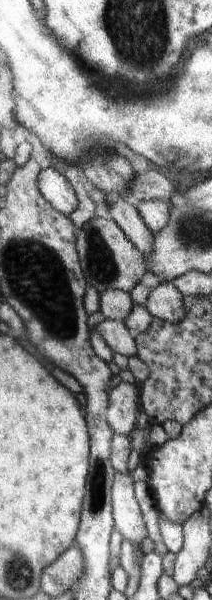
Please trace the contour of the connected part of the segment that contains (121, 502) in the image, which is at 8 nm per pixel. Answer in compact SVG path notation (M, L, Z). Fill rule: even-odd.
M130 473L115 475L115 529L121 533L123 540L127 539L133 545L137 553L144 555L148 550L149 541L133 485L134 481Z

